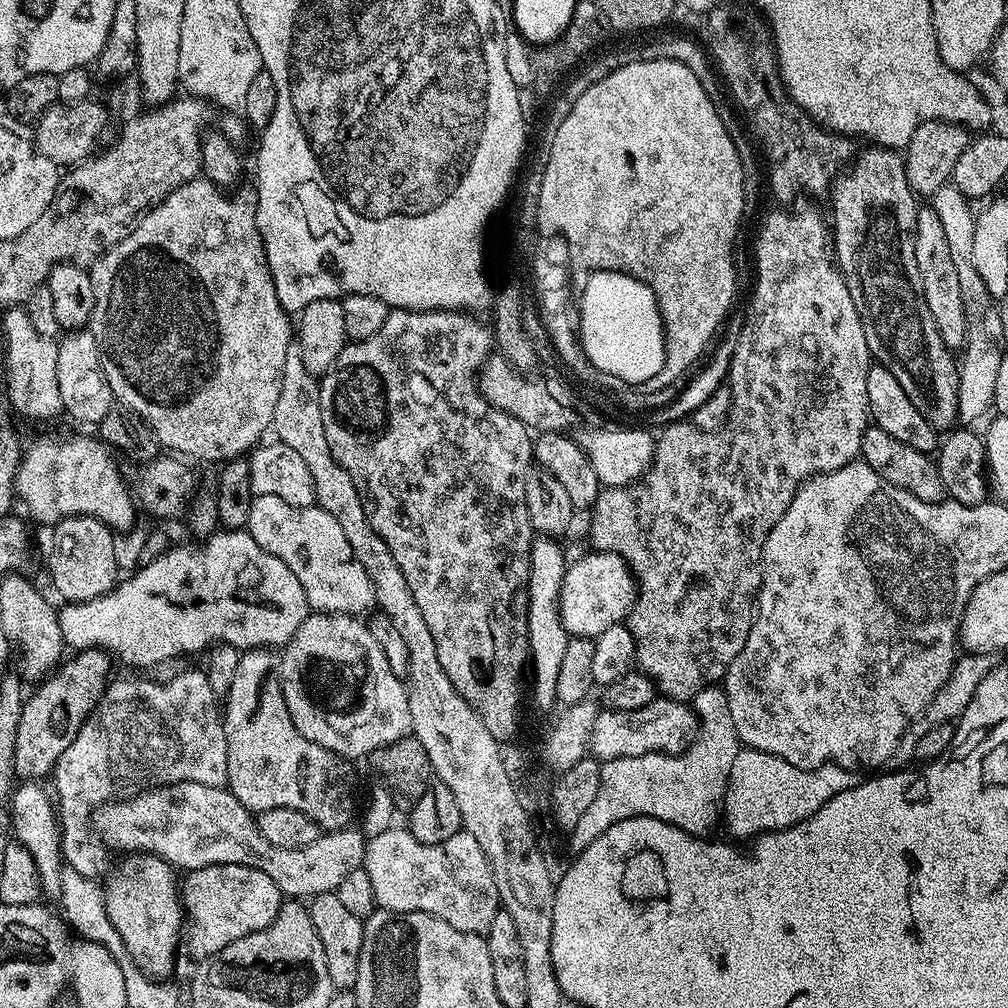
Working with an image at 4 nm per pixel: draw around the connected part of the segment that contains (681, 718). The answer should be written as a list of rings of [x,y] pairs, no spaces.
[[[658,698],[642,710],[601,711],[592,731],[590,752],[595,759],[603,762],[614,758],[634,758],[642,754],[667,752],[683,753],[698,731],[698,716],[688,709],[687,703],[667,698]]]

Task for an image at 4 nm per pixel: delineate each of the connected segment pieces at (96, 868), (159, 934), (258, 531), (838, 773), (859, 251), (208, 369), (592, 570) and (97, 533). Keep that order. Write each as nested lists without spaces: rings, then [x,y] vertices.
[[[180,672],[173,680],[164,681],[113,679],[96,708],[89,714],[88,720],[78,730],[77,737],[58,758],[55,776],[54,800],[58,805],[64,863],[67,867],[78,870],[78,874],[82,874],[87,880],[99,881],[109,875],[110,852],[99,839],[94,838],[94,813],[97,810],[109,802],[139,796],[145,790],[165,784],[196,782],[214,788],[227,785],[228,763],[222,708],[210,688],[206,672]]]
[[[129,855],[121,862],[116,876],[114,872],[107,877],[104,901],[106,914],[110,914],[110,922],[114,922],[114,930],[118,930],[118,938],[122,938],[128,957],[146,975],[161,982],[167,981],[176,960],[176,947],[179,944],[181,947],[182,929],[186,924],[177,869],[160,856]]]
[[[262,494],[252,501],[246,530],[262,550],[282,558],[282,562],[290,566],[294,578],[298,578],[306,594],[306,602],[312,612],[337,612],[343,616],[360,618],[376,608],[374,586],[366,570],[362,570],[362,562],[354,558],[354,550],[350,550],[350,542],[346,542],[346,533],[342,531],[342,526],[338,526],[334,514],[319,506],[310,508],[290,506],[290,502],[282,502],[282,498],[274,498],[274,494]]]
[[[741,747],[738,758],[734,758],[734,766],[730,766],[730,778],[724,795],[722,824],[723,827],[728,827],[728,832],[732,836],[755,838],[766,832],[777,832],[810,818],[819,808],[826,806],[826,802],[830,802],[834,794],[842,794],[842,790],[850,790],[857,783],[857,773],[837,764],[823,764],[814,770],[802,770],[798,766],[790,766],[790,762],[774,754]]]
[[[868,146],[857,155],[856,159],[837,176],[830,189],[830,197],[832,196],[832,208],[836,213],[830,216],[830,231],[834,241],[834,259],[841,272],[844,273],[844,280],[848,284],[850,294],[854,298],[854,306],[860,315],[860,321],[864,327],[866,334],[866,346],[870,350],[873,361],[879,367],[890,370],[890,374],[894,374],[894,378],[898,378],[898,383],[902,385],[902,390],[906,390],[906,398],[910,398],[910,402],[914,402],[918,414],[922,414],[922,418],[926,418],[926,422],[930,422],[930,426],[935,428],[937,433],[944,434],[949,430],[957,427],[958,416],[958,392],[960,373],[958,364],[952,361],[953,353],[942,342],[942,334],[938,334],[938,326],[934,326],[934,318],[930,316],[930,306],[926,306],[926,294],[922,290],[922,278],[918,274],[918,262],[914,258],[914,229],[916,227],[916,218],[918,209],[918,197],[913,192],[912,187],[908,185],[906,178],[906,170],[904,169],[904,157],[895,148],[878,148]]]
[[[203,178],[186,182],[170,193],[157,208],[151,208],[132,227],[130,234],[122,238],[122,242],[100,255],[95,264],[91,265],[90,271],[94,282],[94,314],[90,321],[90,331],[115,403],[127,408],[133,416],[139,416],[157,445],[169,453],[219,462],[235,460],[251,453],[265,439],[264,431],[267,433],[271,429],[274,406],[278,406],[278,394],[282,394],[282,370],[286,366],[286,354],[294,344],[294,324],[288,321],[291,320],[289,313],[278,302],[274,278],[268,269],[264,243],[256,225],[255,199],[232,197],[225,189]]]
[[[589,551],[580,561],[569,563],[564,569],[560,587],[560,621],[569,637],[594,638],[609,626],[627,621],[637,595],[636,580],[622,557],[613,552]]]
[[[67,516],[51,529],[52,549],[48,552],[48,576],[65,601],[80,604],[111,592],[118,583],[114,562],[114,532],[93,516]]]

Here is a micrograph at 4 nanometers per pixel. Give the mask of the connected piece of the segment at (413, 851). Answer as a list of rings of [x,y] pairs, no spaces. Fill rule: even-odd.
[[[407,827],[387,828],[365,843],[362,871],[370,874],[374,898],[383,911],[425,912],[434,918],[442,918],[442,922],[450,922],[454,930],[486,934],[490,930],[490,922],[494,922],[494,914],[502,908],[498,886],[494,882],[486,854],[482,854],[482,846],[474,842],[471,834],[463,830],[454,834],[454,838],[446,838],[446,842],[423,844],[412,836]]]

